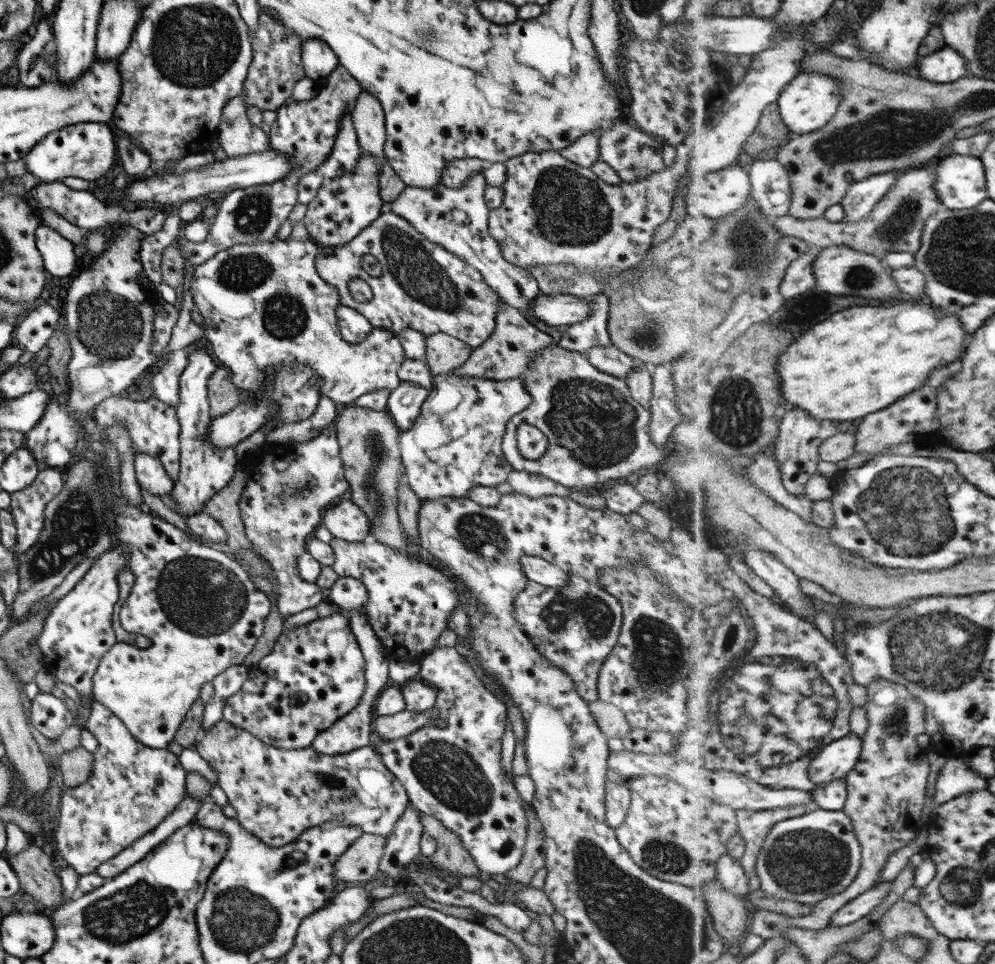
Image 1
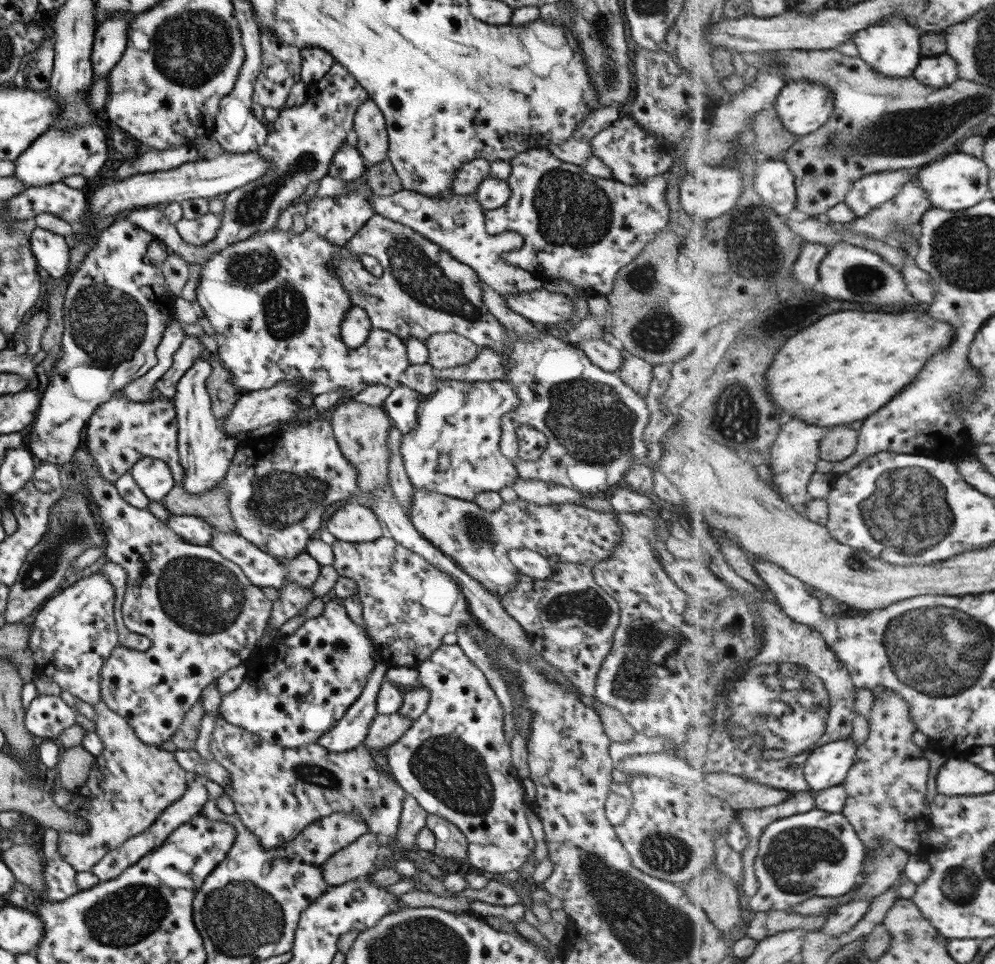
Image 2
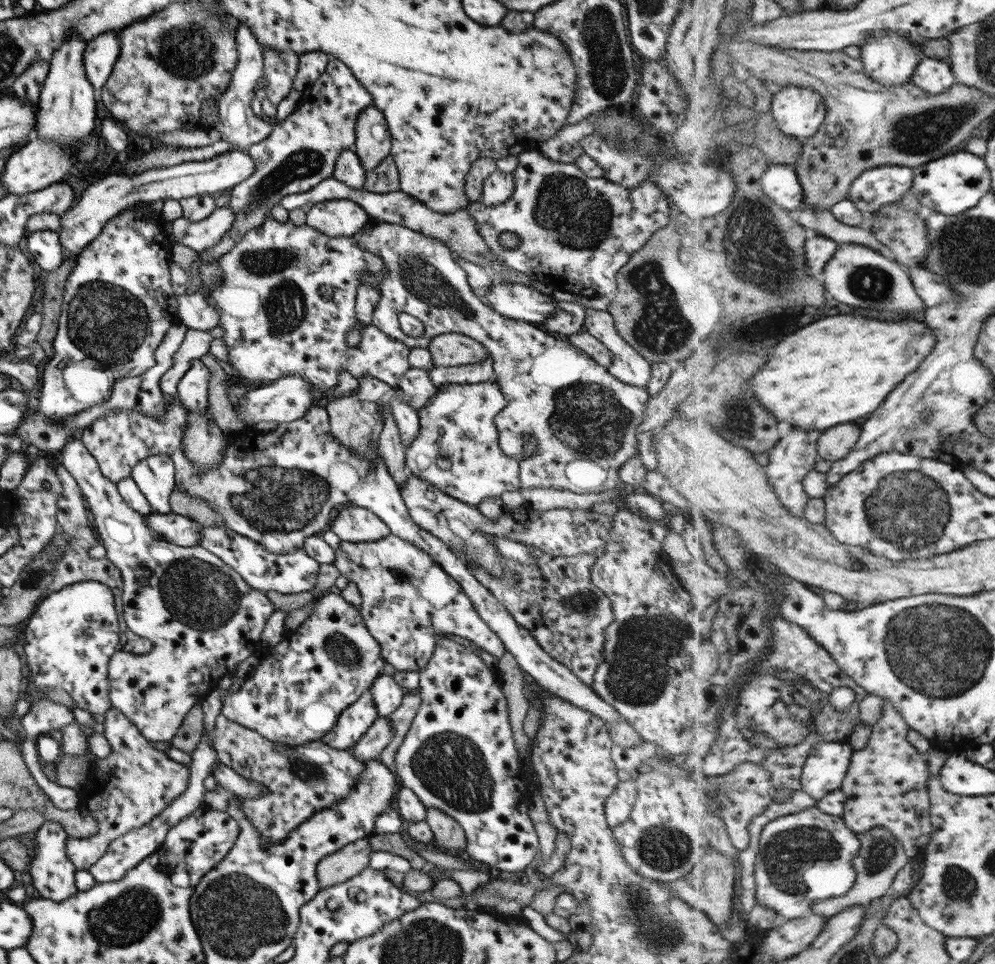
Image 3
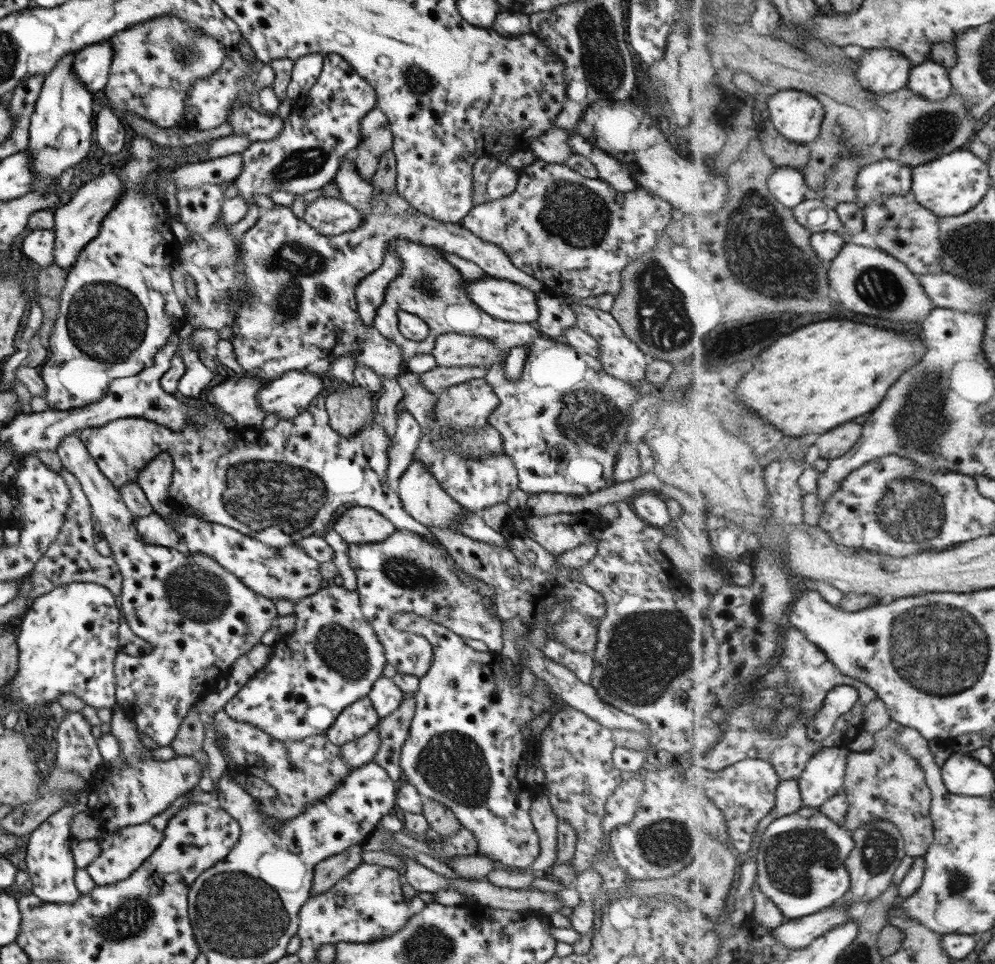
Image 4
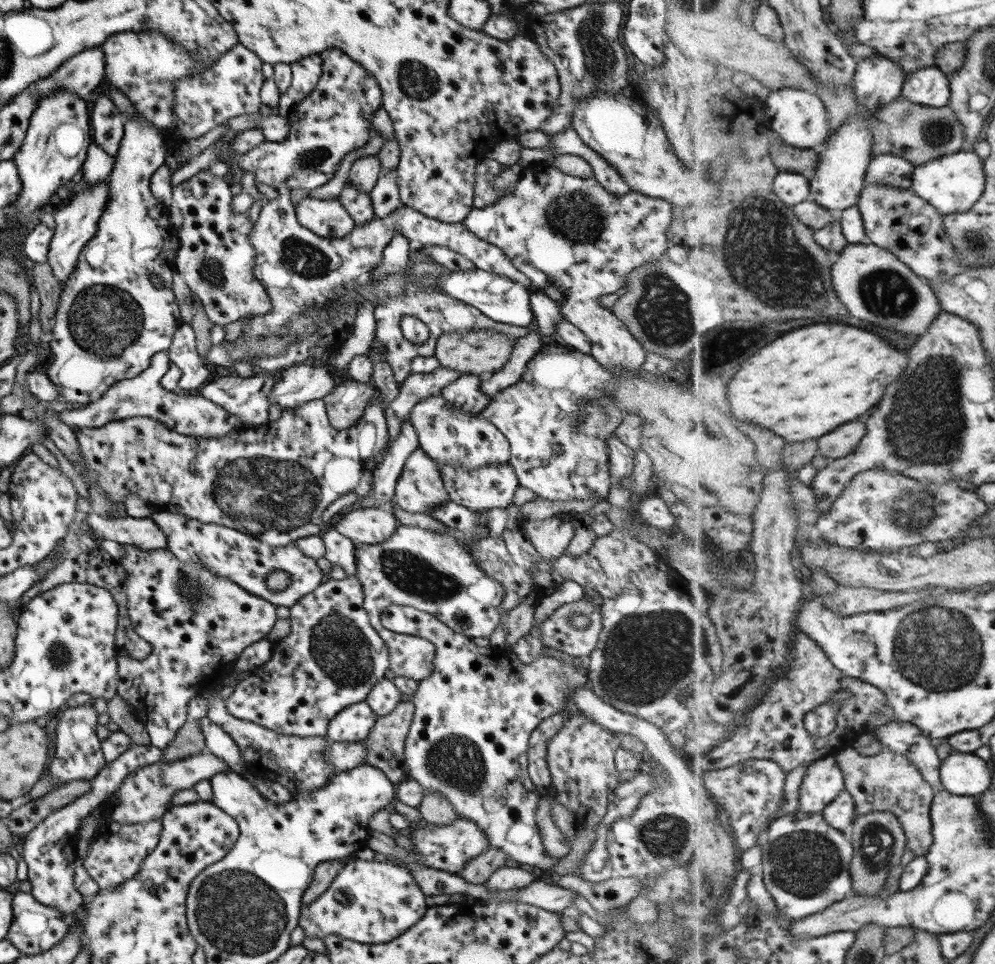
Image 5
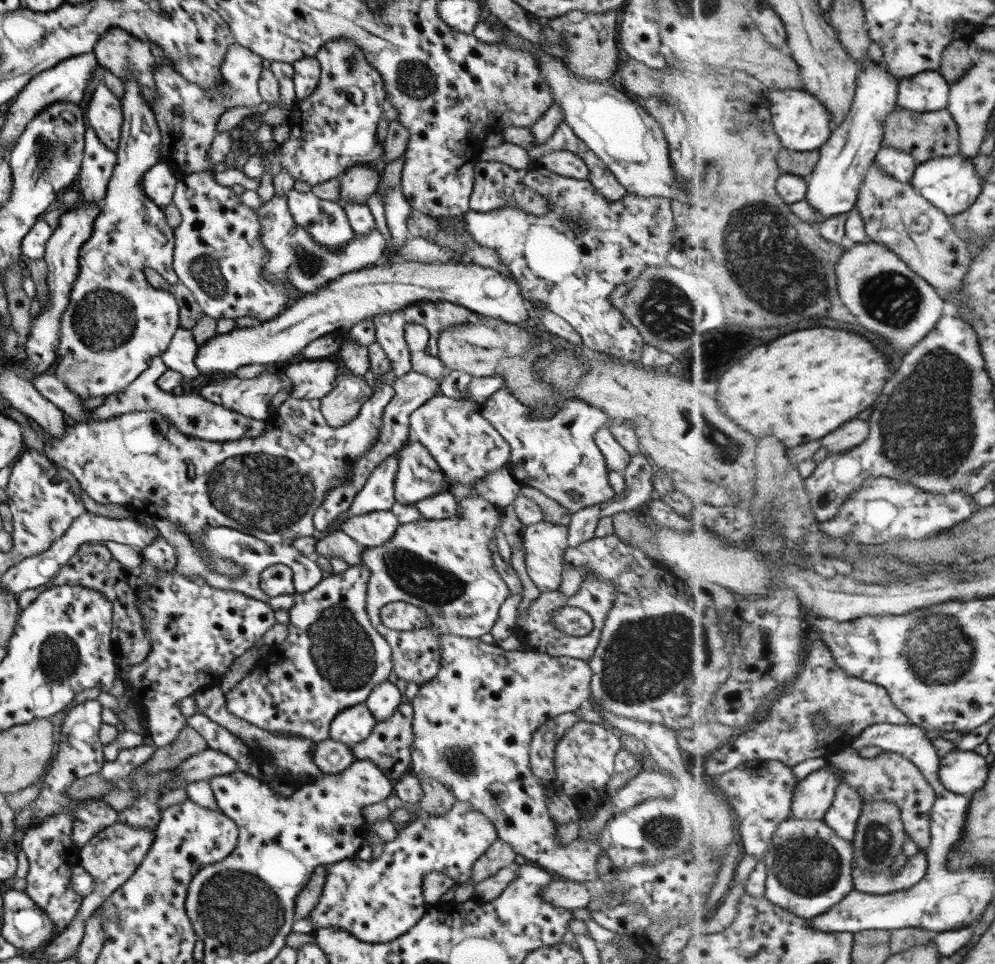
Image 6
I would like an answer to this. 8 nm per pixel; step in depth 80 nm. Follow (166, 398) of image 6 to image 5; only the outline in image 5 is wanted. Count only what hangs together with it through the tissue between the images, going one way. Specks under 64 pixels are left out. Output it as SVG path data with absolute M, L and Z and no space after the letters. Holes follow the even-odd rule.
M167 351L156 353L150 359L149 366L141 370L137 376L114 382L96 401L87 403L83 408L58 412L58 419L69 428L99 428L109 421L146 416L162 422L169 430L177 434L203 438L220 437L254 427L240 422L236 416L203 398L198 392L184 396L165 390L159 384L159 379L167 372L169 365Z

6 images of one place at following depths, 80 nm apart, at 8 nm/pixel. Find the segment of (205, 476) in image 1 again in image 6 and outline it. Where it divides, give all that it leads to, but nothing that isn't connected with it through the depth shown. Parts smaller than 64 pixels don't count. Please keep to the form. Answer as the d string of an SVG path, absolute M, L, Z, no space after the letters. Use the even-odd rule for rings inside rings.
M178 326L170 338L167 349L159 355L159 358L169 370L181 374L180 385L189 384L191 380L200 376L193 362L196 351L197 344L193 341L192 332Z

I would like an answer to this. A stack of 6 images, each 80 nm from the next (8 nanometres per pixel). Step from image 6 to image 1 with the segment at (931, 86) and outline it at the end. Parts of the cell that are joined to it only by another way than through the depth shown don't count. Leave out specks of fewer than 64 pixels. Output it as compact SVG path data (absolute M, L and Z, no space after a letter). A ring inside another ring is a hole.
M946 45L920 61L920 76L929 82L952 83L969 76L968 58Z

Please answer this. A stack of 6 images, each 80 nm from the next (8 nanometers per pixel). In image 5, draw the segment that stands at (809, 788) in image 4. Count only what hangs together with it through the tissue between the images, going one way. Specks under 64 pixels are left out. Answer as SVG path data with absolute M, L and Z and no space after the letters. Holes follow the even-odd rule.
M834 755L814 761L800 788L800 810L811 814L822 813L843 790L845 777Z

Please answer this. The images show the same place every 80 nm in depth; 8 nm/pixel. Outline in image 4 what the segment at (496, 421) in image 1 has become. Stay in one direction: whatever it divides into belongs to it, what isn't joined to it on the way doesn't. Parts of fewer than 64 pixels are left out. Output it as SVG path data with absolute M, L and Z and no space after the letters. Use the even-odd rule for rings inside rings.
M483 378L464 380L440 389L430 412L432 426L429 426L428 433L420 436L411 457L411 461L420 462L433 475L445 494L471 513L478 514L486 506L504 503L507 496L518 489L514 464L505 453L468 459L454 451L454 442L450 439L456 432L482 430L486 426L487 417L497 405L497 395Z

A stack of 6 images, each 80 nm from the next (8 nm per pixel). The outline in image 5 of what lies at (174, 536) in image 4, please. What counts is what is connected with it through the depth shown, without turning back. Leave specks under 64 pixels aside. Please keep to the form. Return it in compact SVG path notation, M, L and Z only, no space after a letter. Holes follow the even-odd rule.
M90 512L86 523L90 535L97 540L109 539L120 545L130 544L143 550L165 549L167 546L165 533L149 517L106 518Z

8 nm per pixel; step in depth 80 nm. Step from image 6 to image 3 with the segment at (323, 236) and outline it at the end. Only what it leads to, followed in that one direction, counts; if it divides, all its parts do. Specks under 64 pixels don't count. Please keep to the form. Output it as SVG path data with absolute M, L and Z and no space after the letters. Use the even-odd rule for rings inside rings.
M349 199L312 203L306 214L305 225L325 237L351 237L369 220L361 206Z

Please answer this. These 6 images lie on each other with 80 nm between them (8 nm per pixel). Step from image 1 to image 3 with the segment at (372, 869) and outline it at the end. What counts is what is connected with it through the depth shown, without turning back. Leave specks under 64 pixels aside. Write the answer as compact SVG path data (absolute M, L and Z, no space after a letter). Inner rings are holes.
M367 838L342 846L316 864L316 877L320 889L341 884L368 866L372 850Z

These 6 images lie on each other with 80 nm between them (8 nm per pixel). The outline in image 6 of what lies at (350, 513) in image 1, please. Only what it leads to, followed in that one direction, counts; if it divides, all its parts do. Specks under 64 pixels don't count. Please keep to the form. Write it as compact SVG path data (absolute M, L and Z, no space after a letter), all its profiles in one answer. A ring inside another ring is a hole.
M390 510L347 516L337 528L363 548L385 544L397 528L397 517Z

